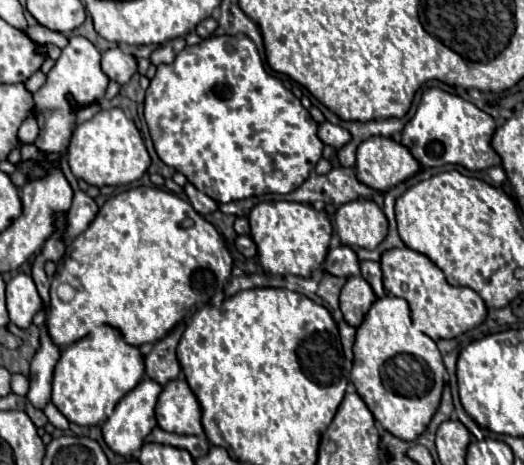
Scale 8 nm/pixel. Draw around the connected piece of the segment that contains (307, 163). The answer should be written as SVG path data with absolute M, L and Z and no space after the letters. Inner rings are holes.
M213 35L205 41L201 41L199 45L185 47L175 57L173 63L157 65L157 73L151 79L151 85L149 85L147 97L145 97L145 121L147 121L149 135L153 139L153 145L155 145L155 151L159 155L159 159L165 165L173 167L175 171L183 173L189 179L189 183L193 183L199 191L203 191L205 195L209 195L211 199L221 201L221 203L231 203L231 201L237 201L237 199L247 199L247 197L265 195L265 193L295 191L309 177L309 173L315 169L317 161L321 159L321 151L323 151L323 143L317 137L317 127L319 125L311 119L309 111L301 105L301 101L289 89L285 89L283 83L277 77L273 77L265 71L255 43L251 39L245 39L245 35L221 35L221 37Z

